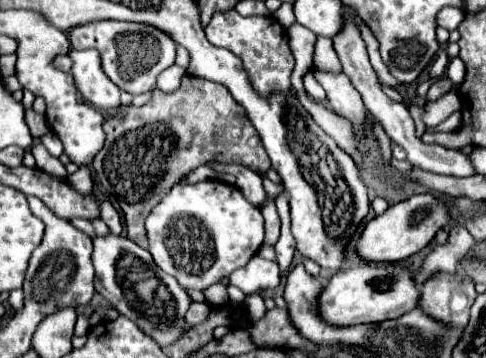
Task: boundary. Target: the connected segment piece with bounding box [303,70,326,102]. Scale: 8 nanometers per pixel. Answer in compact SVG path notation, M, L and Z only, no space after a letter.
M309 70L303 77L303 84L306 93L314 98L316 101L320 102L326 99L326 93L322 86L315 79L313 72Z

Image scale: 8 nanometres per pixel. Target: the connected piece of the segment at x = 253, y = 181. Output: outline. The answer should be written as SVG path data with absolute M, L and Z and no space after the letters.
M212 163L210 167L214 167L220 173L232 173L238 179L240 193L248 199L250 205L254 205L258 209L262 209L266 205L268 195L266 195L264 187L262 187L262 179L260 179L258 173L254 173L250 169L244 169L244 167L238 167L238 165L214 165Z

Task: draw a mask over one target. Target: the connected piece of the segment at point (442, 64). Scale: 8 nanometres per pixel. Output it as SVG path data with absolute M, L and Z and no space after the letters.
M440 49L437 53L436 59L431 66L429 73L430 77L433 79L441 78L445 74L448 63L449 57L446 50Z

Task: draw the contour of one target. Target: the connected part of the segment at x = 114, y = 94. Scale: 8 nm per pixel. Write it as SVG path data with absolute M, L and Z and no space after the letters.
M70 49L68 57L72 59L72 77L76 91L84 99L84 103L96 107L96 109L118 109L120 107L120 89L104 77L104 71L100 69L100 55L94 49L76 51Z

